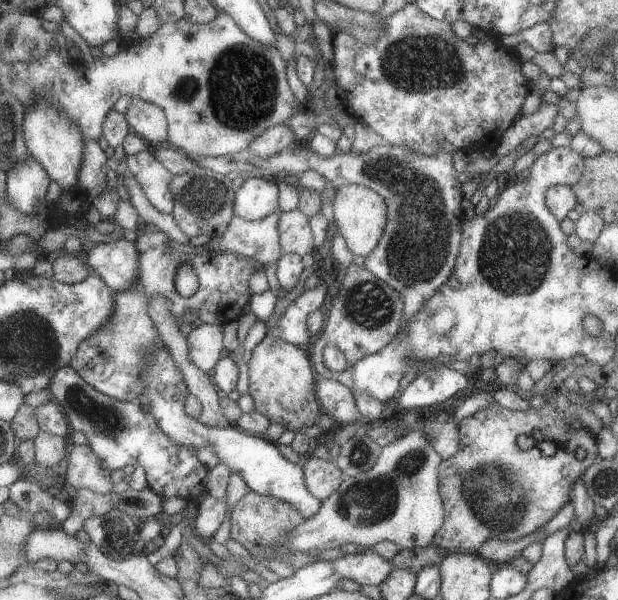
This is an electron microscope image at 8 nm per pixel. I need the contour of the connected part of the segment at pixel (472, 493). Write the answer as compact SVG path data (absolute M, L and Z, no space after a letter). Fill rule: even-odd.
M548 390L546 395L543 397L545 401L540 404L540 408L528 408L526 411L517 411L511 410L506 404L499 404L497 402L492 402L490 406L486 406L486 408L482 408L482 410L478 410L475 414L471 416L466 416L462 418L460 422L457 422L458 428L458 450L456 450L456 454L452 454L450 458L442 459L438 464L437 469L437 482L438 482L438 492L440 494L440 499L443 505L443 518L442 526L436 530L436 534L434 534L434 538L432 538L432 543L443 553L477 553L480 549L481 543L484 540L489 539L499 539L504 542L512 542L516 541L522 536L526 536L534 532L534 530L538 530L538 528L542 528L549 522L562 508L564 504L570 501L572 486L574 486L574 482L576 482L576 478L580 478L584 474L584 470L587 470L594 461L598 459L598 451L596 446L596 437L591 433L586 426L582 426L582 424L577 424L576 429L568 430L564 420L570 419L573 421L578 421L578 416L569 410L566 404L564 404L564 400L560 398L559 391ZM520 435L531 436L534 440L537 441L538 444L534 444L528 450L520 450L516 444L516 438ZM578 448L582 448L584 452L586 452L586 456L582 458L582 460L578 460L576 458L576 450Z

